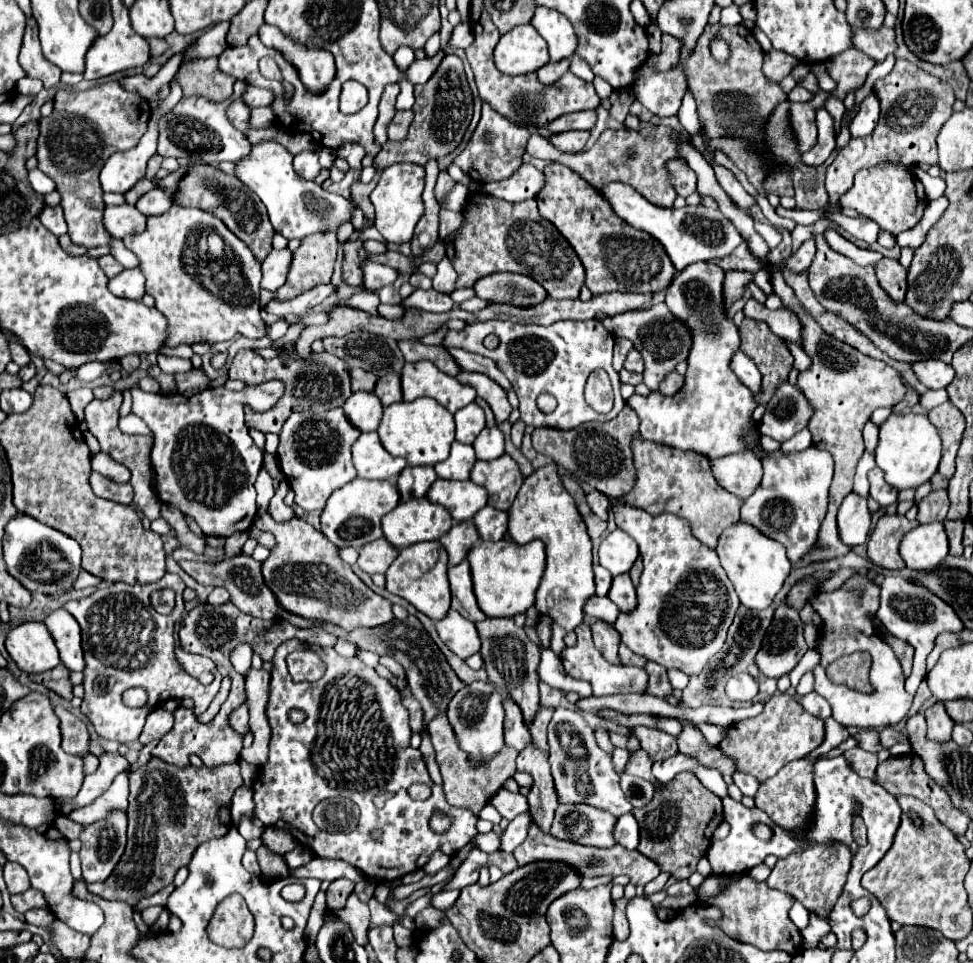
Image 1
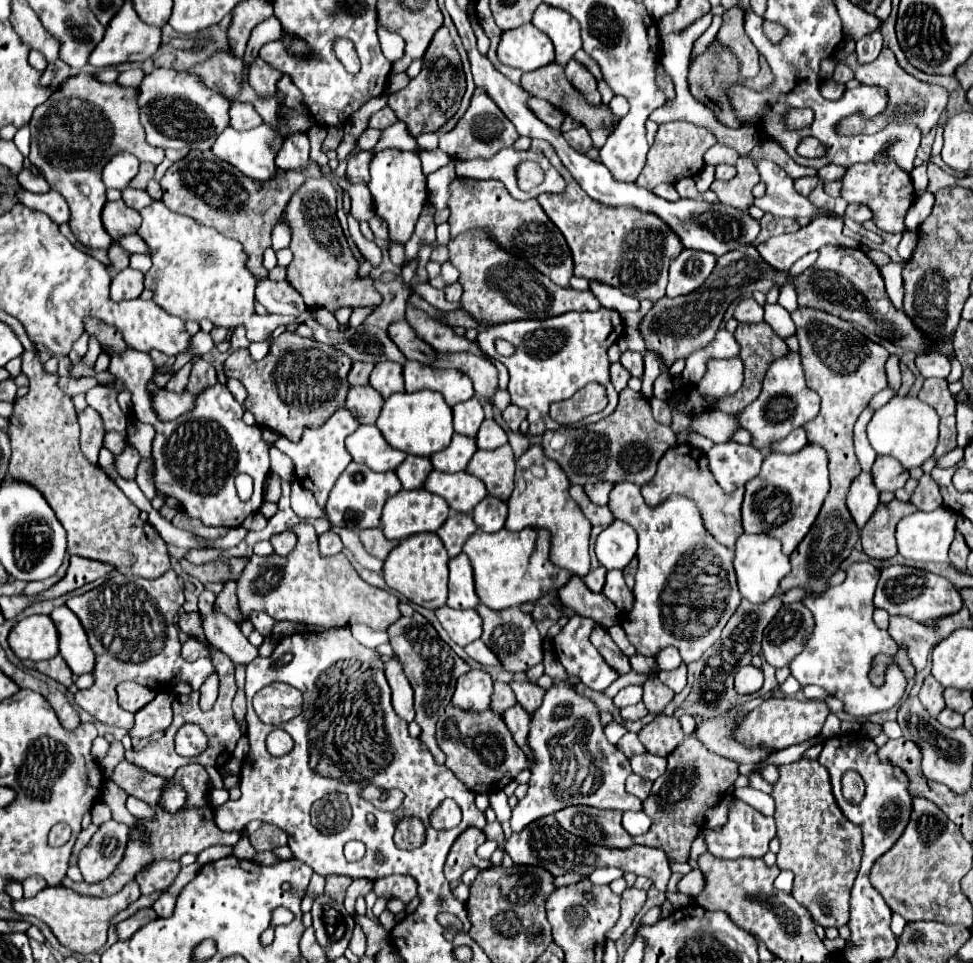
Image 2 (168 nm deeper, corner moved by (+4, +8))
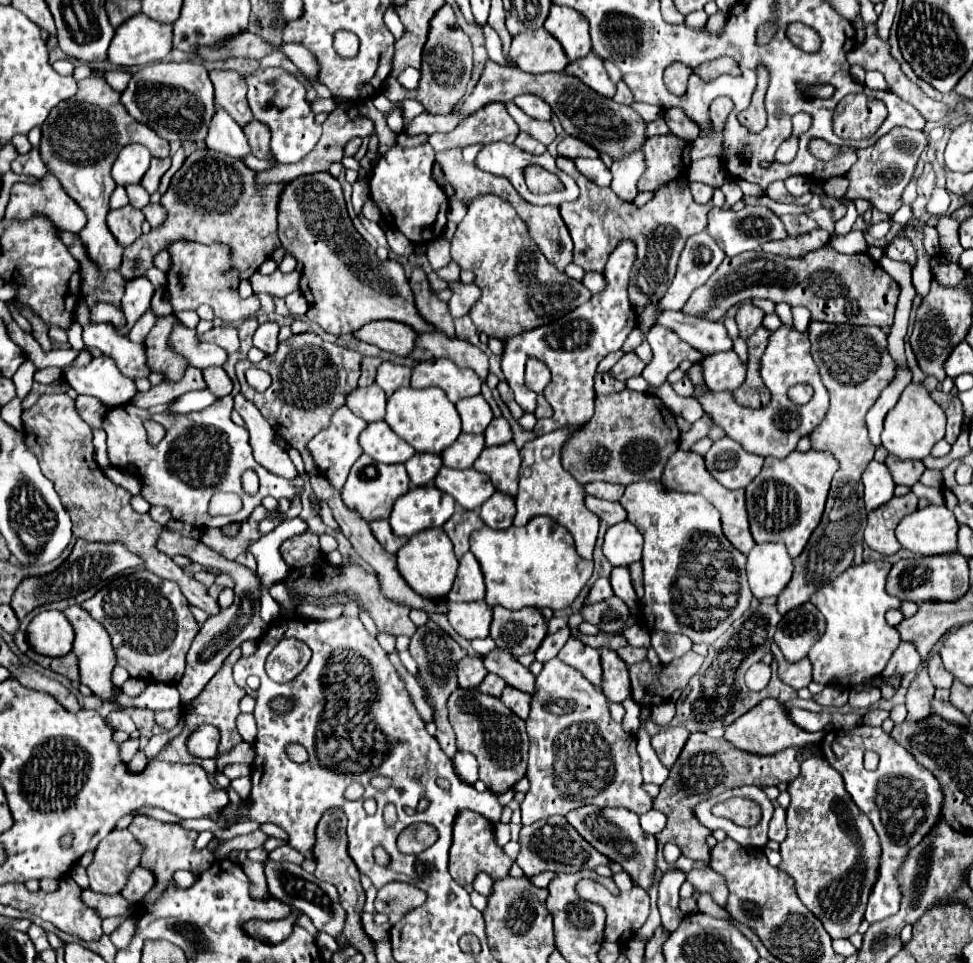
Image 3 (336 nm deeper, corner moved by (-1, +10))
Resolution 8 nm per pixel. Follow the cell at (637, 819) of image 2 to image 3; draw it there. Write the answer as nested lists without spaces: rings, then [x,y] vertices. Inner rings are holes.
[[[652,809],[652,811],[644,813],[644,815],[640,815],[640,825],[642,825],[642,829],[646,833],[656,835],[656,833],[660,833],[666,827],[666,815],[656,811],[656,809]]]

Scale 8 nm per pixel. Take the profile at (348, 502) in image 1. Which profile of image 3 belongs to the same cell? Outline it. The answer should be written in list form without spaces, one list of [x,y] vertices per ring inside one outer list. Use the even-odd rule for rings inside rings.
[[[362,455],[350,469],[348,481],[342,489],[342,501],[350,509],[358,511],[366,521],[378,521],[378,519],[388,519],[390,517],[394,501],[400,495],[404,495],[408,489],[410,489],[410,479],[408,479],[408,473],[406,473],[402,463],[384,465],[384,463],[374,461],[368,455]]]

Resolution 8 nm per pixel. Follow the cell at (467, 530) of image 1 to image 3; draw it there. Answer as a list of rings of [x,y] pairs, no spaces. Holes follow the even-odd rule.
[[[456,509],[456,513],[444,523],[444,531],[454,543],[456,557],[462,557],[468,551],[468,539],[472,531],[478,531],[484,527],[484,521],[478,517],[476,511],[468,509]]]

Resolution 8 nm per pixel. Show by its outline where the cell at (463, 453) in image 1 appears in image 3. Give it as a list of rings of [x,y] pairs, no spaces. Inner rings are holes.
[[[460,433],[460,437],[440,453],[440,457],[442,457],[446,467],[468,469],[474,465],[474,461],[482,453],[482,449],[484,449],[484,437],[482,435]]]

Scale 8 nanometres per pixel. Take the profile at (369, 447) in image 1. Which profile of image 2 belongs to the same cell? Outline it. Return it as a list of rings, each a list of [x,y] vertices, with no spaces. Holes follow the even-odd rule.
[[[361,425],[355,433],[347,437],[345,443],[353,461],[363,463],[373,471],[397,469],[405,459],[403,451],[397,451],[385,443],[375,425]]]

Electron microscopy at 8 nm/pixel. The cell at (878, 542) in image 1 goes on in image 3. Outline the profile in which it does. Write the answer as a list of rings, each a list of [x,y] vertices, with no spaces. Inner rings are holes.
[[[906,493],[904,497],[894,497],[888,503],[868,513],[868,525],[864,529],[864,541],[870,549],[892,555],[900,549],[900,543],[894,535],[894,529],[902,517],[916,511],[918,497],[914,493]]]

